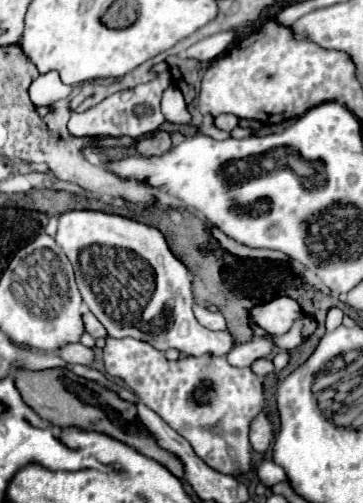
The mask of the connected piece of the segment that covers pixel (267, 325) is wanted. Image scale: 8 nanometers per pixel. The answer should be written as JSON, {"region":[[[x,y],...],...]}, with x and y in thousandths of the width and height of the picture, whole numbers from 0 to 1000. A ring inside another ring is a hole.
{"region":[[[763,590],[691,614],[691,634],[752,666],[785,666],[824,630],[835,630],[835,618],[824,602],[796,590]]]}

